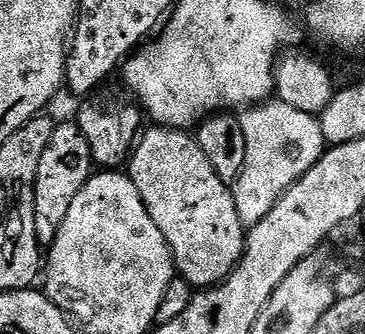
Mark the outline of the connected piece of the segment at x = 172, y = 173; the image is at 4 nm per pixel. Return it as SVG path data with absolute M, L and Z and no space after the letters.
M153 125L151 129L145 129L141 133L126 167L127 173L131 177L134 188L138 188L138 196L142 196L142 204L146 204L146 212L150 212L150 220L154 220L154 224L158 224L158 232L162 232L162 236L166 236L168 247L172 250L175 273L179 277L185 278L194 288L219 286L239 264L240 257L244 254L244 239L246 237L246 227L242 224L242 220L238 220L238 208L234 204L234 196L229 183L218 180L218 172L214 172L214 168L210 168L210 160L206 160L206 156L202 153L202 148L198 148L196 139L191 133L183 130L169 130L167 126L158 125Z

